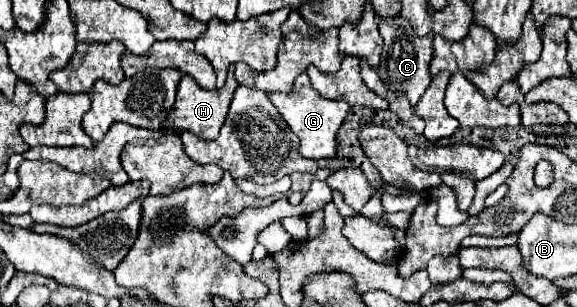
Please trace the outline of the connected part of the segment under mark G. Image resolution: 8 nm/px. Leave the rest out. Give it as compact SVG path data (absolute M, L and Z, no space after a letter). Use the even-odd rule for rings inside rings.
M302 73L296 83L294 83L294 89L290 95L284 95L284 93L272 93L268 95L272 105L280 111L282 119L288 123L288 127L292 129L292 133L300 139L300 145L298 145L298 153L306 159L334 159L336 157L336 151L338 151L338 143L336 143L336 135L338 135L338 129L342 127L344 123L344 117L348 115L350 111L350 105L342 103L342 101L330 101L330 99L324 99L320 97L312 85L310 85L310 79L306 73Z

